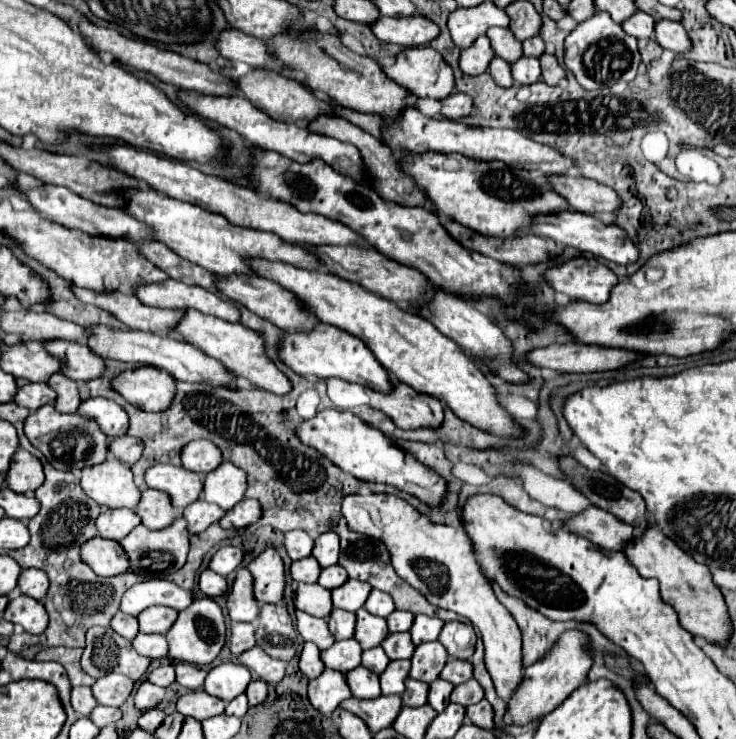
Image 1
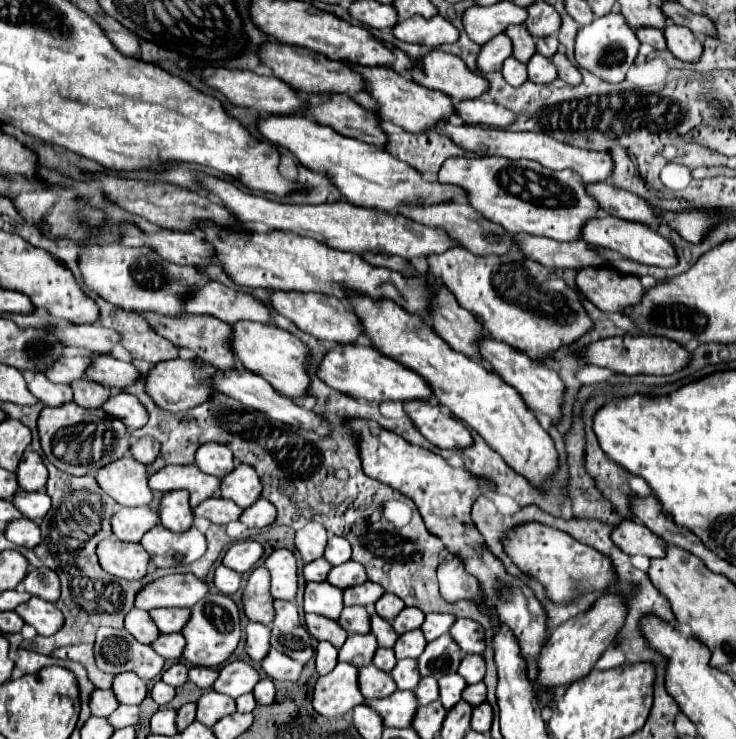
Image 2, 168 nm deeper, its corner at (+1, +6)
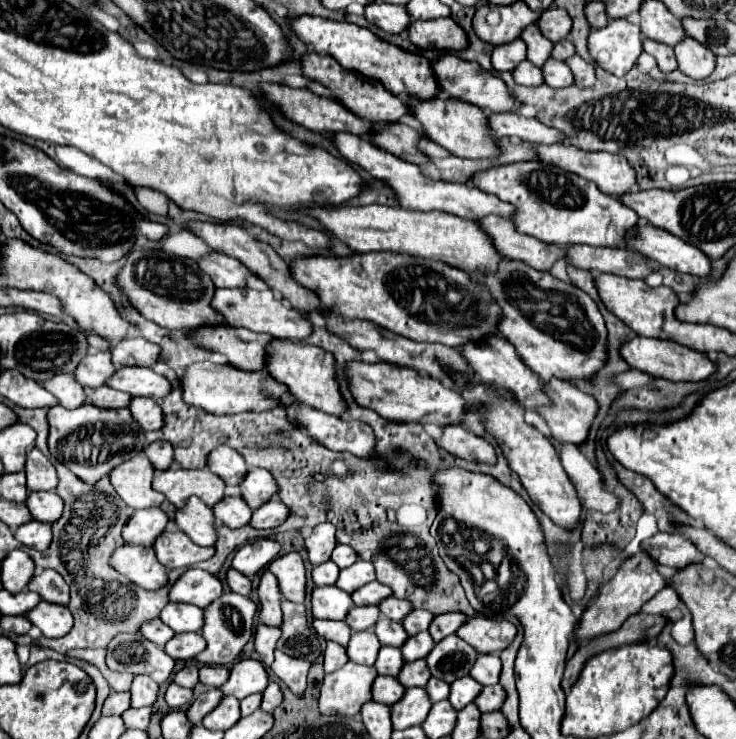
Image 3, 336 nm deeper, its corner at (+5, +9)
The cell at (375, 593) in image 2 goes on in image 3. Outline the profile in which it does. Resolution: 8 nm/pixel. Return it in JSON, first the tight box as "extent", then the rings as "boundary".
{"extent":[351,582,393,606],"boundary":[[[371,582],[367,586],[363,586],[361,590],[355,590],[355,594],[351,596],[355,606],[379,606],[381,600],[385,600],[387,596],[391,596],[393,590],[381,582]]]}

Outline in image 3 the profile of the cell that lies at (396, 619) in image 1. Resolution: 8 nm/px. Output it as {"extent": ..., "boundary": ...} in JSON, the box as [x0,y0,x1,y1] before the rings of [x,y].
{"extent":[401,610,435,636],"boundary":[[[413,610],[401,624],[403,624],[403,628],[407,630],[409,636],[415,636],[415,634],[427,630],[429,624],[433,622],[433,618],[435,616],[429,610]]]}

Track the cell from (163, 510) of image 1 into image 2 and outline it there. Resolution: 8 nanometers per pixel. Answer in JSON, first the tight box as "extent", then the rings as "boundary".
{"extent":[159,491,193,533],"boundary":[[[169,491],[159,503],[159,523],[171,531],[181,533],[193,523],[193,513],[189,507],[187,491]]]}

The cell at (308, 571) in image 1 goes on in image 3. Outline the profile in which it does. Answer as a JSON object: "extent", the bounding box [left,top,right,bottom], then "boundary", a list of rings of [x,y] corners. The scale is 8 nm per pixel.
{"extent":[313,562,339,586],"boundary":[[[325,562],[313,568],[313,582],[317,586],[333,586],[339,578],[339,566],[335,562]]]}

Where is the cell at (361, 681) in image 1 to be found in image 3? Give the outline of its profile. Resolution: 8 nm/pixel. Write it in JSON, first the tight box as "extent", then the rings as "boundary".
{"extent":[373,676,405,704],"boundary":[[[377,676],[373,684],[373,700],[381,704],[395,704],[403,698],[405,688],[397,678],[387,678],[387,676]]]}

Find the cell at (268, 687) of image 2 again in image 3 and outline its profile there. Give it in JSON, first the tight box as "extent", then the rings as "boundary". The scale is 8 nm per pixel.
{"extent":[261,682,283,712],"boundary":[[[271,682],[271,684],[267,686],[267,690],[263,692],[263,704],[261,704],[261,710],[273,712],[281,702],[283,702],[283,694],[281,694],[279,684],[277,684],[277,682]]]}

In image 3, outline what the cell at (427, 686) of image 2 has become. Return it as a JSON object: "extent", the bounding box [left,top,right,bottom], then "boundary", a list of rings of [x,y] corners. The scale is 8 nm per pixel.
{"extent":[425,678,451,702],"boundary":[[[431,678],[431,682],[425,686],[425,690],[427,690],[431,702],[439,702],[439,700],[449,698],[449,690],[451,690],[451,686],[449,686],[447,682],[439,680],[439,678]]]}

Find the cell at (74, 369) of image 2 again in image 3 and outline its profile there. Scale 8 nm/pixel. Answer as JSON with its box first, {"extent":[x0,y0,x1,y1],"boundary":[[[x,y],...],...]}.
{"extent":[73,352,115,388],"boundary":[[[97,352],[93,356],[87,356],[83,360],[83,366],[79,366],[79,370],[75,370],[73,376],[83,386],[99,388],[99,386],[105,386],[105,382],[113,374],[115,374],[115,364],[111,362],[111,354],[109,352]]]}

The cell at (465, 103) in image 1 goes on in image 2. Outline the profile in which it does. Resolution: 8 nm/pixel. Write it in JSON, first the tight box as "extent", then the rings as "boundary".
{"extent":[455,97,515,127],"boundary":[[[481,97],[455,101],[455,113],[465,123],[485,123],[495,127],[507,127],[511,121],[515,121],[515,113],[507,109],[499,109],[499,105],[493,105],[493,101],[485,101]]]}

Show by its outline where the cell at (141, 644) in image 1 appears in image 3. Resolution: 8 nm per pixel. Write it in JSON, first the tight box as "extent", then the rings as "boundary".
{"extent":[165,634,207,660],"boundary":[[[175,634],[171,642],[167,642],[165,650],[175,660],[193,660],[199,652],[203,652],[207,642],[201,638],[201,634]]]}

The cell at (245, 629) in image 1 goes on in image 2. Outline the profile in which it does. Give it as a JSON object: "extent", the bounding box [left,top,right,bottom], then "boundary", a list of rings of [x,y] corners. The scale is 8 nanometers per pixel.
{"extent":[245,623,271,661],"boundary":[[[247,623],[247,637],[245,637],[245,651],[253,661],[261,661],[269,649],[269,635],[271,629],[263,623]]]}

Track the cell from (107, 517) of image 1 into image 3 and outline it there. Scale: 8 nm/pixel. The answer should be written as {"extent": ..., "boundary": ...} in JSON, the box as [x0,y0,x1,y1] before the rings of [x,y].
{"extent":[123,508,169,546],"boundary":[[[147,508],[147,510],[135,510],[123,526],[123,538],[127,544],[137,546],[153,546],[157,536],[163,534],[169,518],[161,508]]]}

